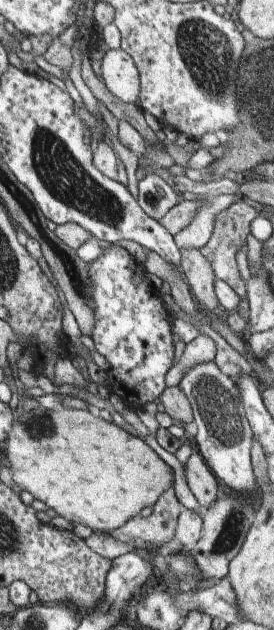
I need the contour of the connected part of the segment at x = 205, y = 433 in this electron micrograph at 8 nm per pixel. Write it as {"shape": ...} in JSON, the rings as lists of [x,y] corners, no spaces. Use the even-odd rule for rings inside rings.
{"shape":[[[204,361],[195,364],[185,372],[178,383],[178,387],[191,404],[194,417],[193,433],[198,443],[199,453],[203,456],[209,469],[215,474],[216,478],[224,480],[224,484],[229,486],[232,492],[242,493],[244,496],[248,495],[248,498],[255,497],[256,483],[258,484],[258,482],[251,463],[254,436],[238,394],[238,385],[234,382],[234,379],[228,375],[224,376],[215,361]]]}

